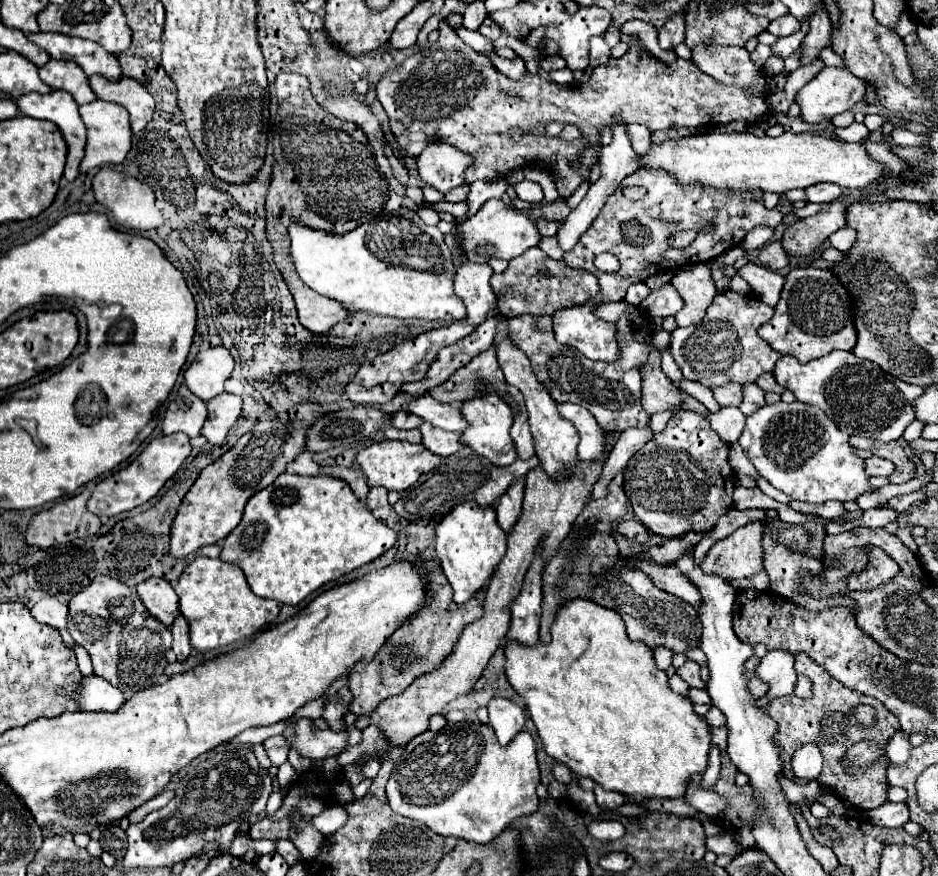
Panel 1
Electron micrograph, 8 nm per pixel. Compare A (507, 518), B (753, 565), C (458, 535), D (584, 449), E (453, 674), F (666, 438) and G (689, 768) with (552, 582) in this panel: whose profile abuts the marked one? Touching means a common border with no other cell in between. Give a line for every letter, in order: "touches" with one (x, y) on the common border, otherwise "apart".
A: apart
B: apart
C: apart
D: apart
E: touches (569, 531)
F: touches (624, 491)
G: touches (555, 615)

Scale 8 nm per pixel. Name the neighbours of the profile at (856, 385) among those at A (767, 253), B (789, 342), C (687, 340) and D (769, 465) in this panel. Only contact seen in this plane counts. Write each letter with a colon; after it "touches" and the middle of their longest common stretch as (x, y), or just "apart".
A: apart
B: touches (815, 357)
C: touches (775, 363)
D: touches (826, 415)

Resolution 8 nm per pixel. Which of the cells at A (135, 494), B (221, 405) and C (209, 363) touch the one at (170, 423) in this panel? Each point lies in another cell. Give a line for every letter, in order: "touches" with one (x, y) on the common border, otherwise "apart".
A: touches (178, 432)
B: touches (206, 417)
C: touches (194, 393)

